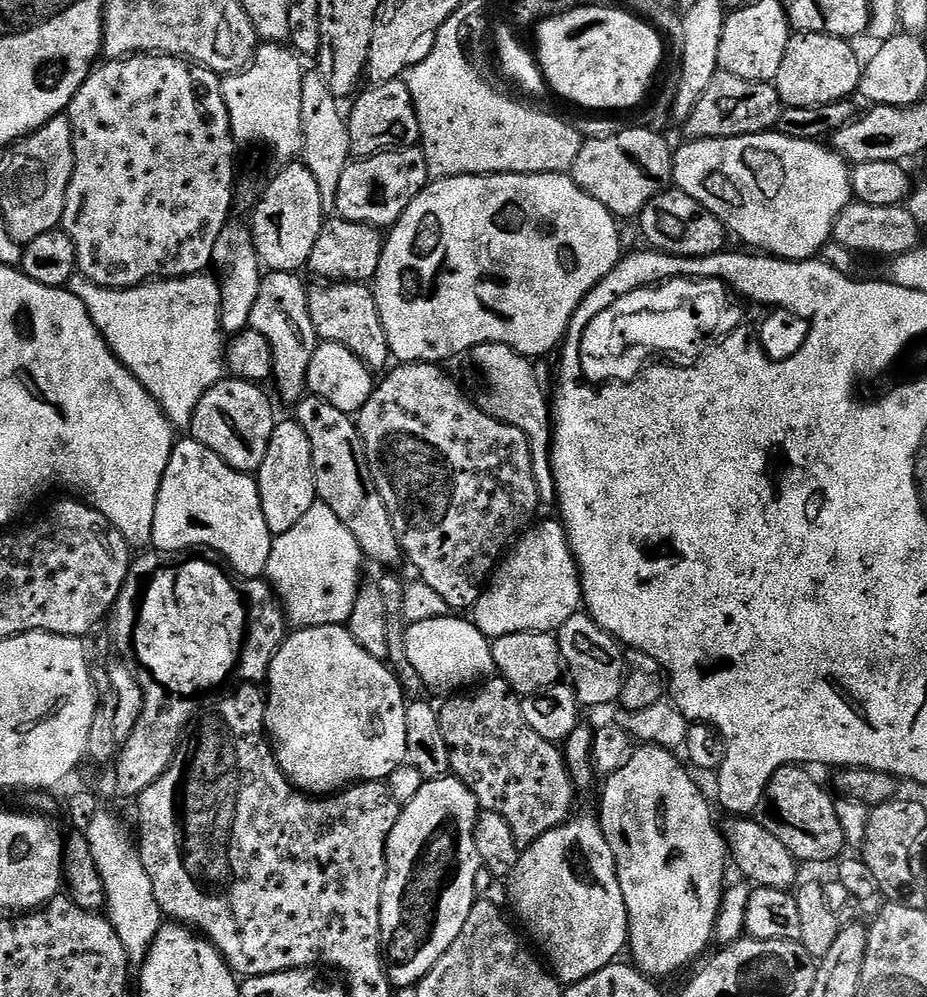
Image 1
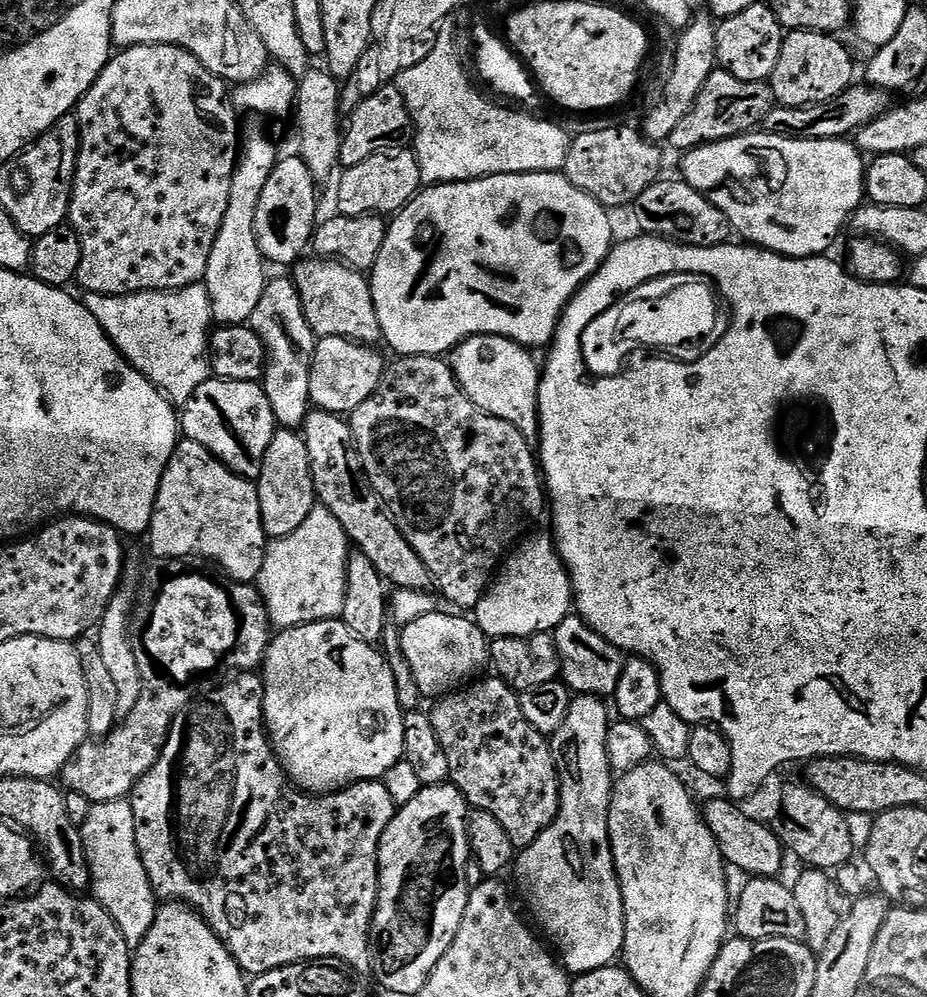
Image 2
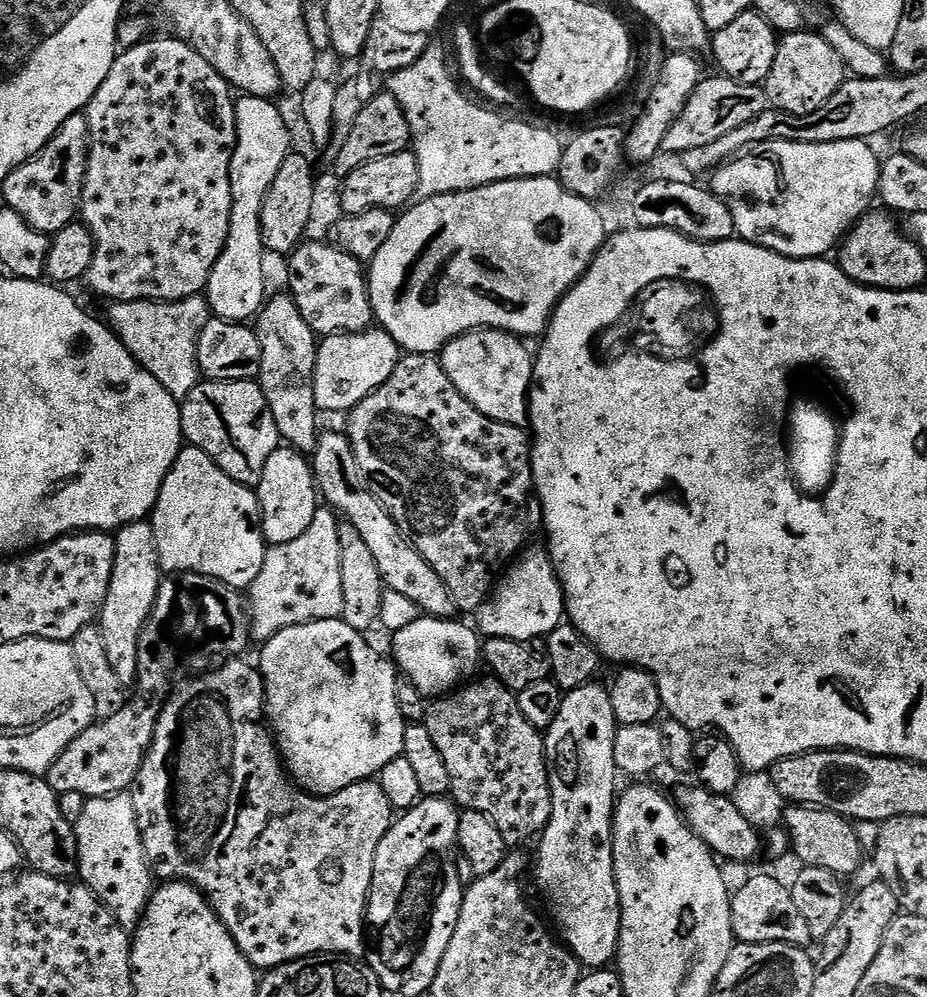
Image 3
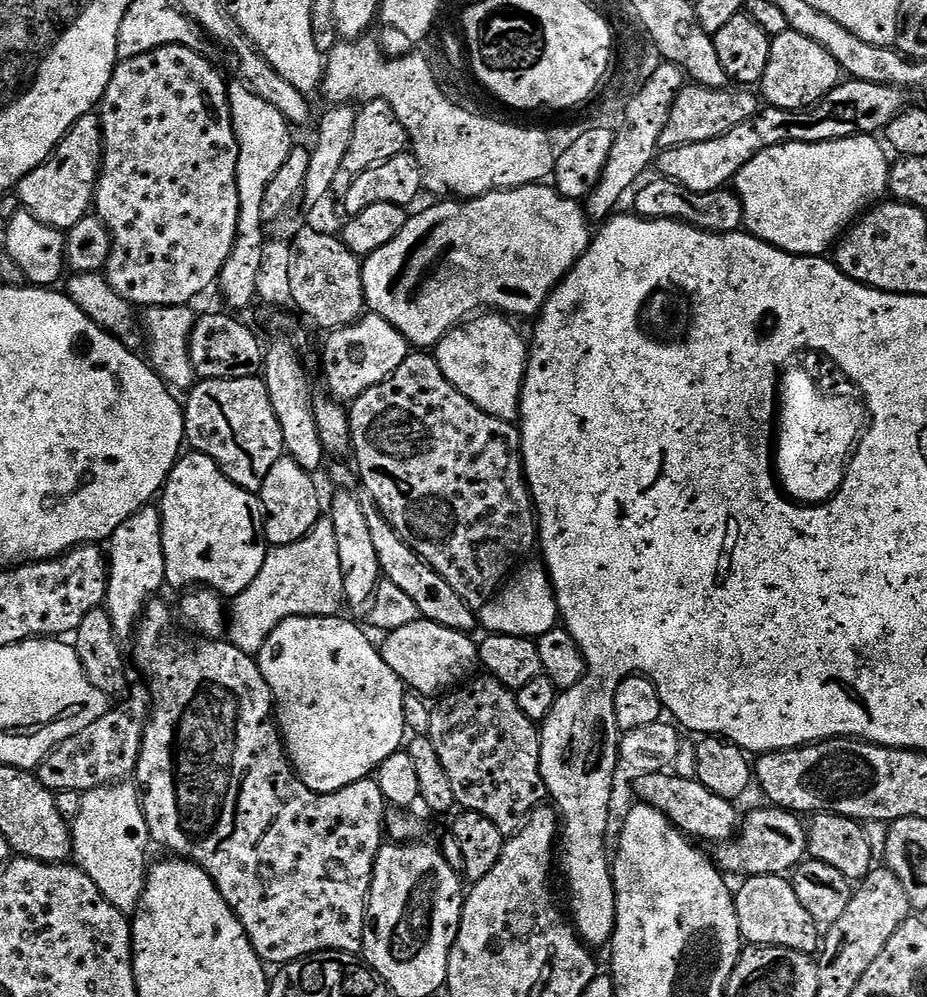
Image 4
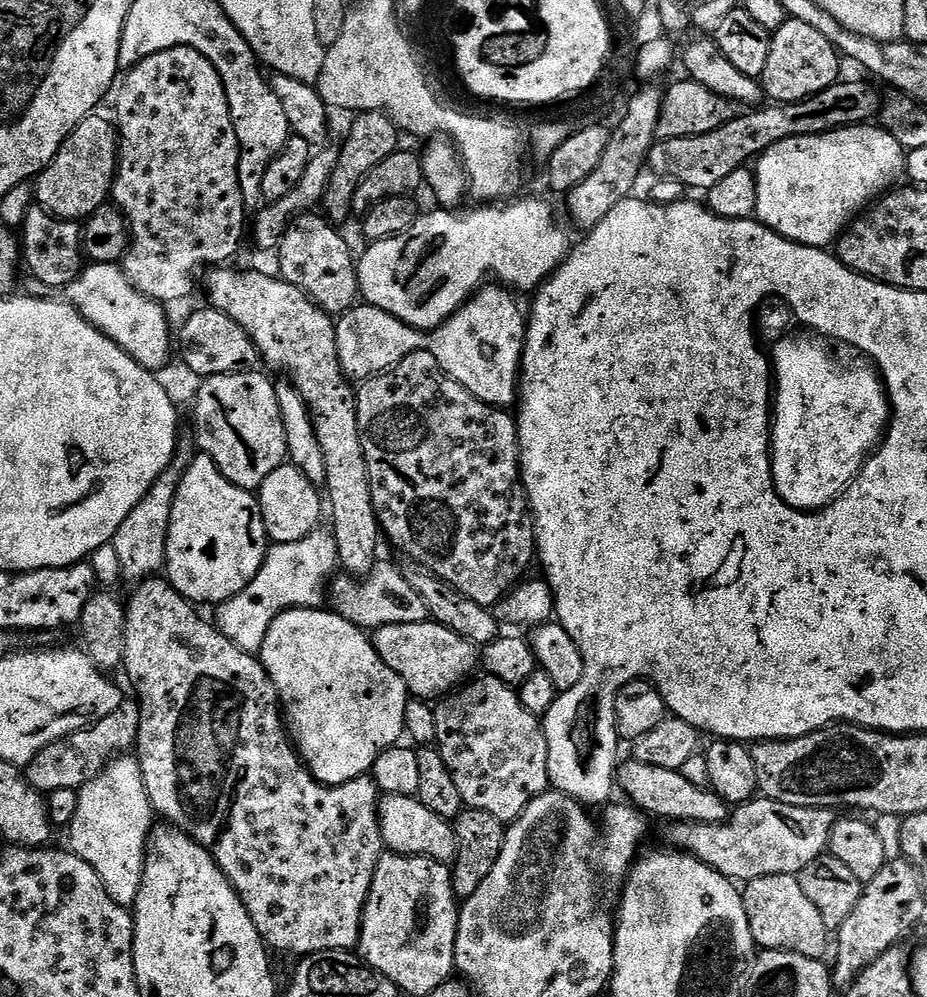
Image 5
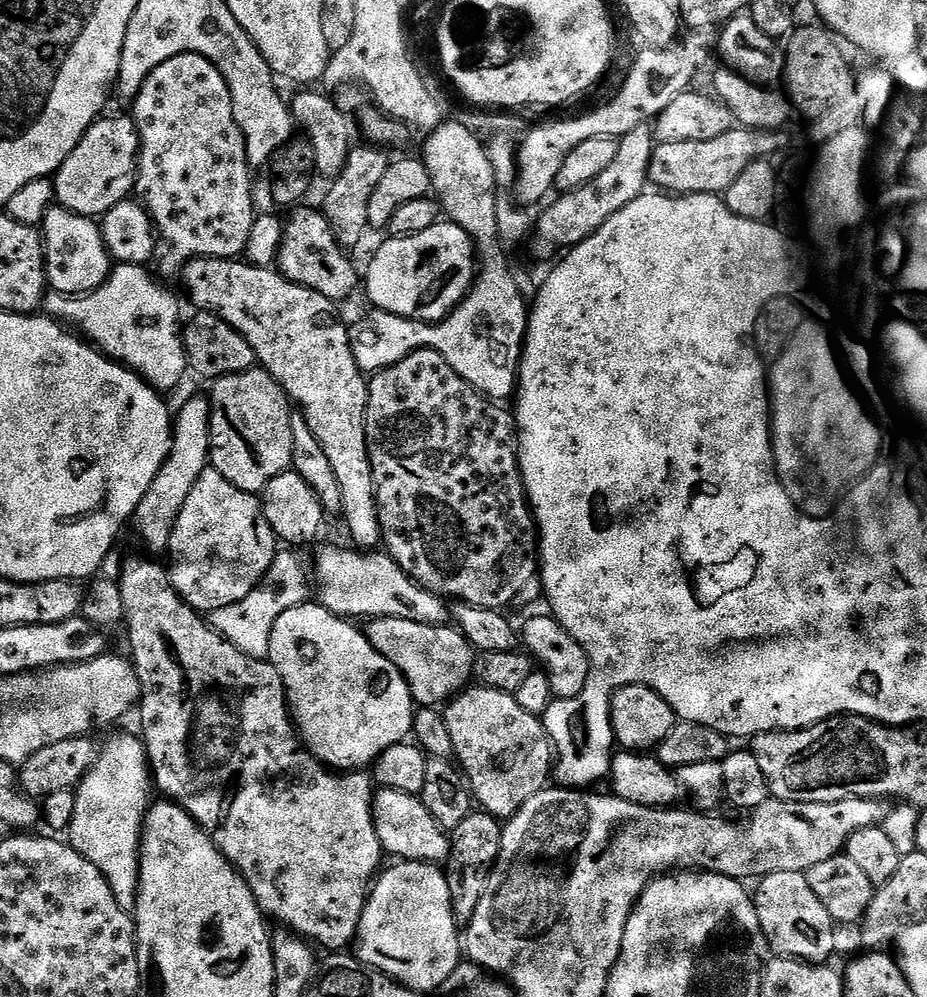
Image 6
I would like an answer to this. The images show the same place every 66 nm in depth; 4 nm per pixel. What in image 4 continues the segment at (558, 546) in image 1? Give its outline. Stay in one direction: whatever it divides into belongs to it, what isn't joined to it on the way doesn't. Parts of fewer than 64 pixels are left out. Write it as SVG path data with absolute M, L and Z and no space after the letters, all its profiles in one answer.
M539 563L527 564L517 567L504 587L486 602L486 606L478 609L478 624L481 629L485 628L485 633L539 638L557 627L560 607L556 604L556 591L552 589L548 569Z

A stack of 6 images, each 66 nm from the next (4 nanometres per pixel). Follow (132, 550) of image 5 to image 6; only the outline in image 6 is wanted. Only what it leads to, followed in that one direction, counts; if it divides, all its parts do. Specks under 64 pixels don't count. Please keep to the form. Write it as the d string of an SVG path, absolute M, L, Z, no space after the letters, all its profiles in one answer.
M196 396L184 404L180 413L175 413L172 425L172 440L168 447L168 456L162 462L154 478L148 483L148 489L142 494L134 513L134 525L140 540L152 552L163 553L168 547L168 535L172 532L172 523L176 520L180 507L196 479L210 464L210 445L208 443L207 399Z

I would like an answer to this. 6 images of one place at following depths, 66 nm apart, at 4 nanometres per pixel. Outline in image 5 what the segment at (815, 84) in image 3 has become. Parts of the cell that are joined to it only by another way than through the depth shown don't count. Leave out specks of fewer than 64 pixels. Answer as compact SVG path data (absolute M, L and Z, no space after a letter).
M788 18L784 25L771 33L768 42L766 70L762 77L763 95L777 105L800 104L818 96L841 79L842 57L834 45L812 26Z

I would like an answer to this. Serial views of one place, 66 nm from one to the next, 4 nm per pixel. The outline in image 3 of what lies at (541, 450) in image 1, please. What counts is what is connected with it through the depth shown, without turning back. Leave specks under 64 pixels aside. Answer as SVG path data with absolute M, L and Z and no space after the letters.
M490 328L479 334L453 338L443 353L442 363L448 370L450 382L454 382L460 393L475 408L482 410L486 418L527 429L530 424L528 394L532 386L534 356L531 351L528 353L524 344L527 343L521 337L513 336L511 332Z

